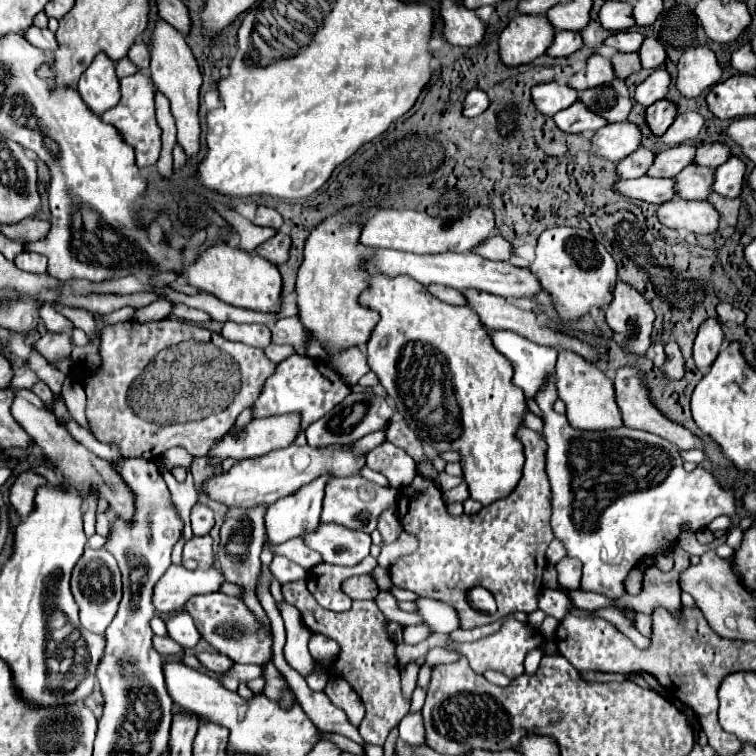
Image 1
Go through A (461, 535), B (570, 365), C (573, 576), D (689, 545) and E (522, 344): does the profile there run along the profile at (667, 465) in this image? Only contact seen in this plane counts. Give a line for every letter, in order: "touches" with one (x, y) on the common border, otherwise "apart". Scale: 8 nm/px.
A: touches (549, 485)
B: touches (588, 430)
C: touches (582, 568)
D: touches (682, 531)
E: touches (542, 385)

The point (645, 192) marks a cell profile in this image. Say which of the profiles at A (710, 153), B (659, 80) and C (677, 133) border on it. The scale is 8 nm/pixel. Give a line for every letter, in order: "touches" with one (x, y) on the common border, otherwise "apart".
A: apart
B: apart
C: apart

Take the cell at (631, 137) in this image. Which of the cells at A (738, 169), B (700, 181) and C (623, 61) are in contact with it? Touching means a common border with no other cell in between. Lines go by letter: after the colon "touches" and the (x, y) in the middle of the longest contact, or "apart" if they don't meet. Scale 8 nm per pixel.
A: apart
B: apart
C: apart

